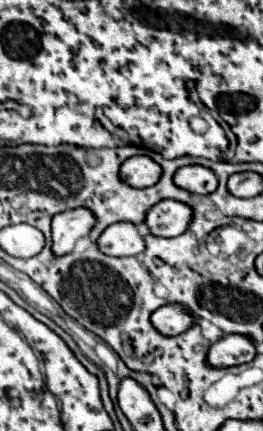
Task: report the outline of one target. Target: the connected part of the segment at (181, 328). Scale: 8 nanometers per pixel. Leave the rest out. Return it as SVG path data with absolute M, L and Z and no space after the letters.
M179 304L161 306L151 314L153 328L157 332L161 332L163 336L177 336L177 334L185 332L193 322L195 322L195 318L187 312L183 312L183 308Z

